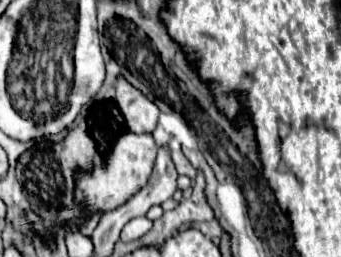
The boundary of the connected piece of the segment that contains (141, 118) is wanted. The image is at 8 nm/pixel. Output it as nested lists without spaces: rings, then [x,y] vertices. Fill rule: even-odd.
[[[125,78],[117,80],[117,106],[125,116],[127,128],[129,132],[135,134],[145,134],[145,132],[153,132],[159,120],[159,108],[147,100],[147,96],[143,96],[137,88],[133,88],[131,84],[127,84]]]

